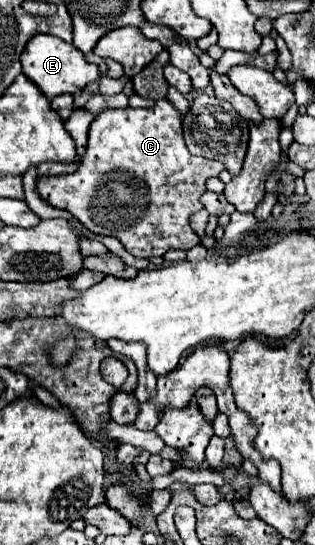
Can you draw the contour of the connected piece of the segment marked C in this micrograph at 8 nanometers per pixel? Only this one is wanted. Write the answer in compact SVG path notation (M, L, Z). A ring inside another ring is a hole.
M158 100L152 108L118 108L118 110L106 110L102 114L98 114L94 118L94 122L90 124L90 130L88 130L88 146L86 146L86 154L82 156L80 160L80 166L74 174L70 176L48 176L46 180L38 180L36 182L36 190L38 194L50 202L52 206L56 208L62 208L62 210L68 210L70 214L74 214L86 228L90 228L92 232L96 234L106 234L106 236L114 236L118 238L126 250L132 252L132 256L140 256L140 258L152 258L152 256L162 256L166 250L170 248L182 248L182 250L190 250L194 248L196 244L200 244L200 238L198 234L192 230L190 226L190 216L198 210L202 210L202 202L200 202L200 196L206 192L206 180L210 176L218 176L220 172L224 170L224 164L222 162L216 162L216 160L208 160L208 158L202 158L202 156L192 156L184 144L184 138L182 138L182 116L180 112L174 110L174 106L168 102L168 100Z

